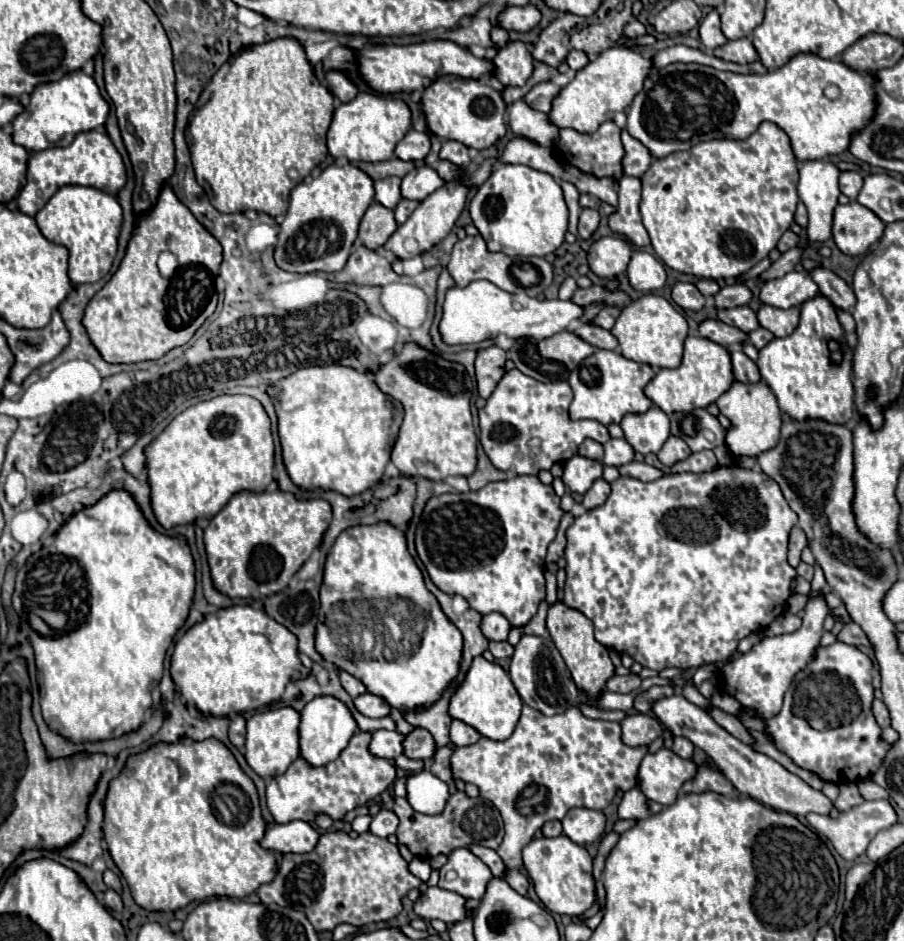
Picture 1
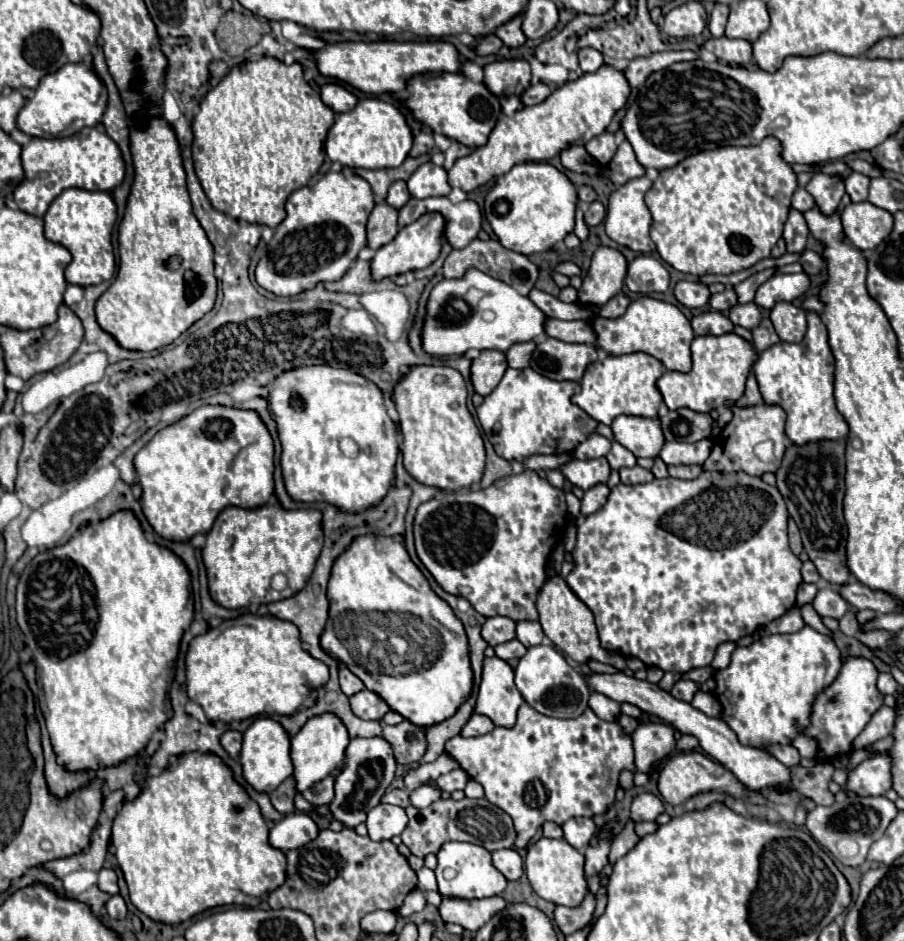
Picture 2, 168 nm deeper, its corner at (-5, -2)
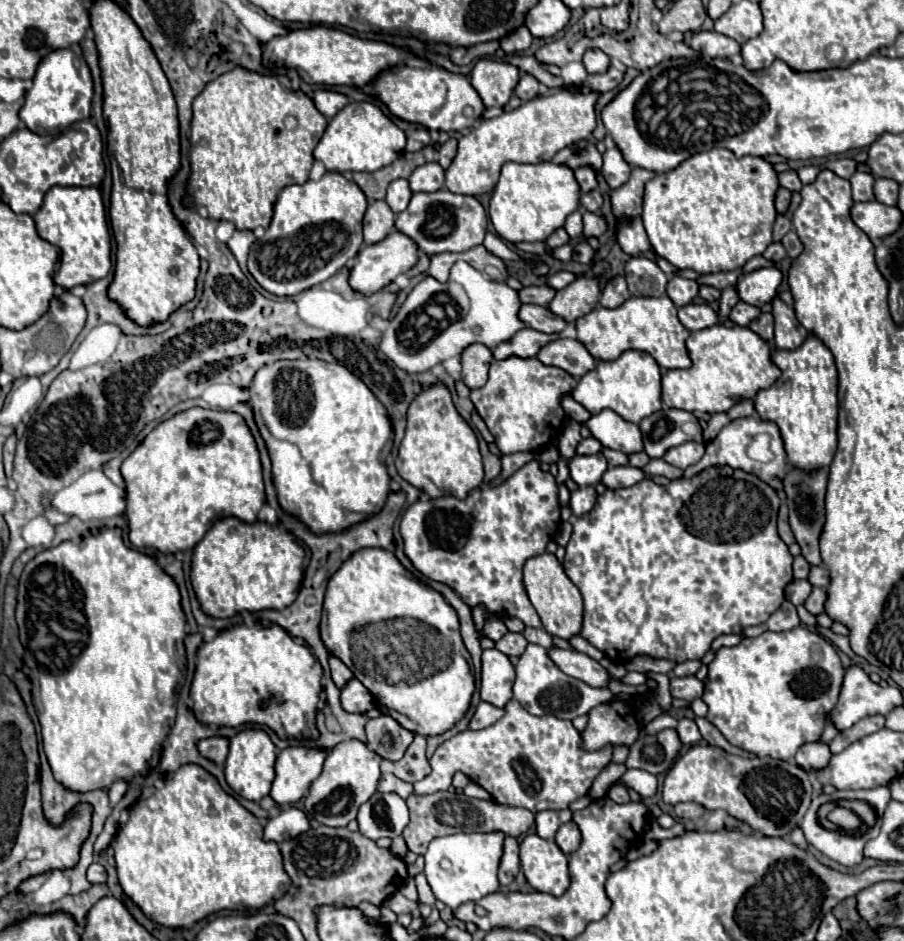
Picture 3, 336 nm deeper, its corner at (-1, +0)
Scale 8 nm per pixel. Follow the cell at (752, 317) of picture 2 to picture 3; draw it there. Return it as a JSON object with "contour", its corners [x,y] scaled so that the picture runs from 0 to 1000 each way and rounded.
{"contour":[[[816,321],[812,327],[810,327],[810,332],[808,332],[808,340],[810,342],[814,342],[816,346],[827,346],[827,342],[832,342],[834,338],[838,338],[841,336],[841,327],[836,327],[836,325],[830,325],[830,323],[825,323],[825,321]]]}

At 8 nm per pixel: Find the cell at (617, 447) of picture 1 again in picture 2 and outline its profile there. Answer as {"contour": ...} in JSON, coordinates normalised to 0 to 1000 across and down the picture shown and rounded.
{"contour":[[[677,470],[677,476],[675,476],[675,480],[670,482],[670,489],[675,491],[677,499],[686,499],[686,497],[690,497],[690,495],[695,495],[695,497],[704,495],[704,487],[699,485],[699,480],[695,480],[695,478],[692,478],[690,474],[686,474],[684,470]]]}

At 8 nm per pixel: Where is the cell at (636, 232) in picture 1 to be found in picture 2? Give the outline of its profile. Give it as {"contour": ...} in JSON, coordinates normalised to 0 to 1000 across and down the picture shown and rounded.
{"contour":[[[708,187],[697,191],[695,196],[686,198],[677,208],[675,208],[675,217],[673,217],[673,227],[668,234],[670,240],[670,249],[684,257],[686,261],[692,261],[701,268],[710,268],[710,270],[721,270],[726,266],[723,257],[719,255],[719,240],[721,240],[721,230],[712,217],[712,206],[715,202],[721,198],[721,191],[717,187]]]}

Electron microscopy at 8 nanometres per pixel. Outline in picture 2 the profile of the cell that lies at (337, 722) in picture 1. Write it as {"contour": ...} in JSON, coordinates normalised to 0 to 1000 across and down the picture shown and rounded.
{"contour":[[[356,759],[343,763],[338,772],[323,784],[323,814],[325,814],[323,827],[327,829],[327,842],[336,842],[345,833],[365,825],[378,812],[385,789],[387,789],[385,776],[369,759]]]}

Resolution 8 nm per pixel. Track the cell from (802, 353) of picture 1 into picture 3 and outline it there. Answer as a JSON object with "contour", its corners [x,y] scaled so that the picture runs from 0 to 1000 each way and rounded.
{"contour":[[[896,355],[881,372],[854,372],[854,385],[865,393],[863,402],[834,423],[843,446],[858,448],[876,495],[916,495],[927,474],[927,425],[925,389],[920,374]]]}

